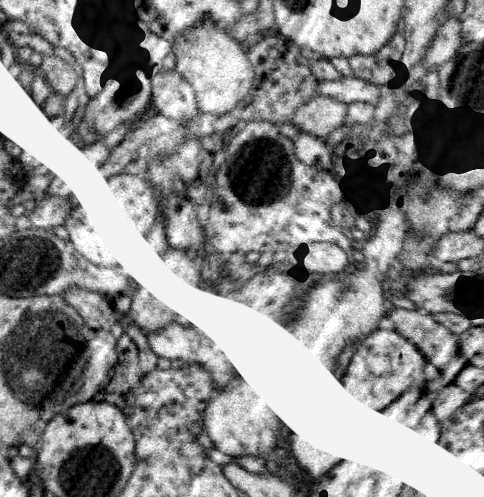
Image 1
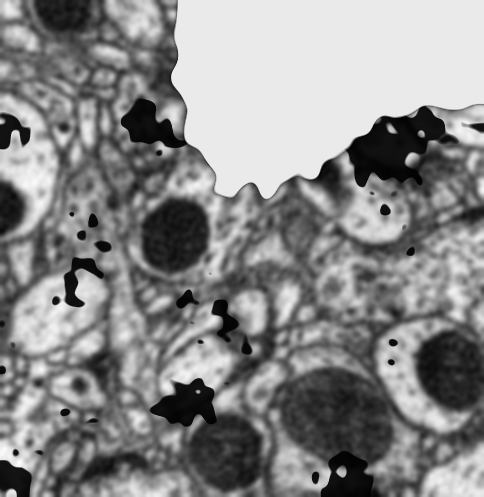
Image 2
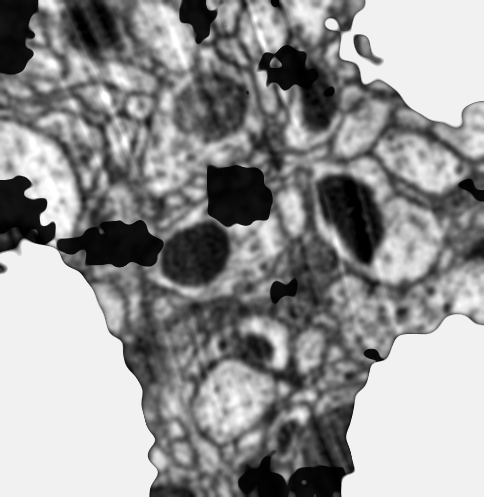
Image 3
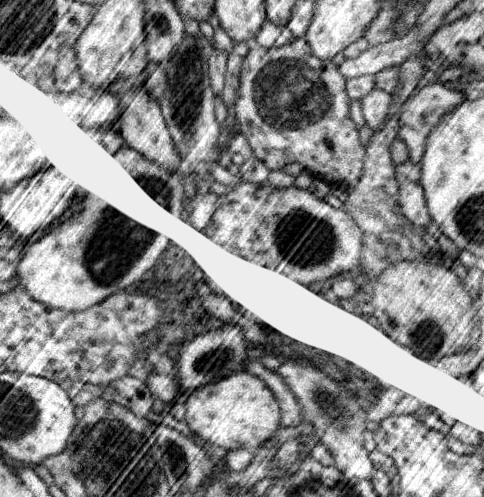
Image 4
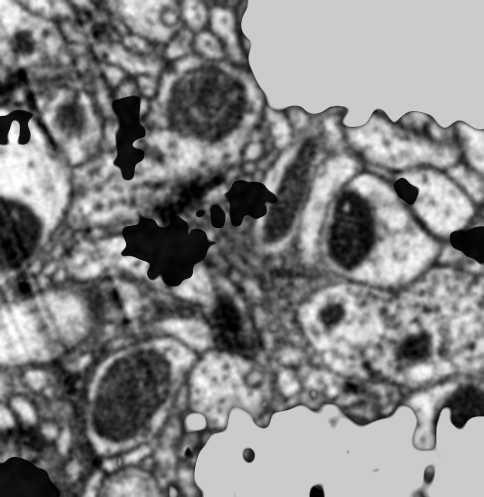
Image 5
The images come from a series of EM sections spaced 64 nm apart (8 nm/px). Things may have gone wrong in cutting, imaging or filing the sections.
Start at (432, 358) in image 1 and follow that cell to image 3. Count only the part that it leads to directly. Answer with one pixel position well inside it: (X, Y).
(356, 136)

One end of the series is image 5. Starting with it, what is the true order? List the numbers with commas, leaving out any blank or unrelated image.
5, 4, 3, 2, 1

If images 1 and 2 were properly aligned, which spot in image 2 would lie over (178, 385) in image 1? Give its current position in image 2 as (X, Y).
(341, 273)

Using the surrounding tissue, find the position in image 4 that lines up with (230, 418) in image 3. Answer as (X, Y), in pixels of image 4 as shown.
(235, 428)

